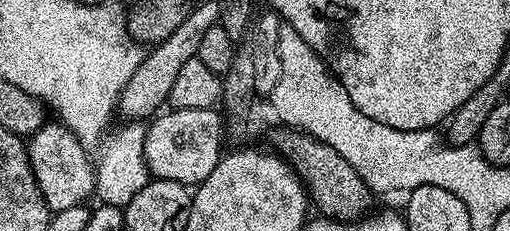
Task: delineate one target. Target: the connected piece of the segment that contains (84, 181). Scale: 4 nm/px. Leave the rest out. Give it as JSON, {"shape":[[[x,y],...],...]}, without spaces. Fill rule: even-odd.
{"shape":[[[58,120],[43,122],[40,129],[29,135],[26,142],[26,155],[30,161],[30,167],[34,173],[36,184],[46,201],[46,207],[51,210],[63,210],[64,208],[76,208],[89,203],[95,197],[94,176],[95,163],[88,155],[87,147],[74,133],[62,125]]]}

